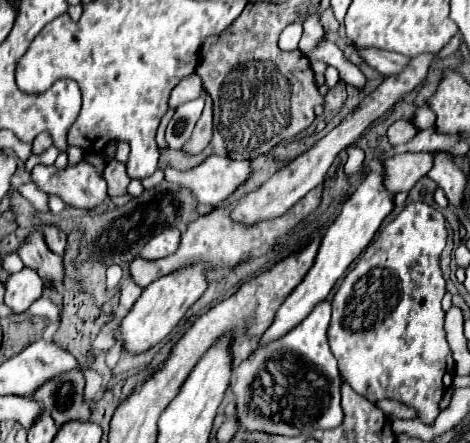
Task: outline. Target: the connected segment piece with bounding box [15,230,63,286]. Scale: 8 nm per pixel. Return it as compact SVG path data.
M33 230L15 252L23 260L25 266L37 268L37 272L39 272L39 276L43 280L51 280L55 286L61 286L61 280L63 280L63 258L53 254L45 246L43 232Z

